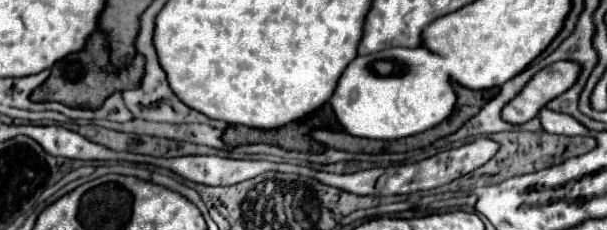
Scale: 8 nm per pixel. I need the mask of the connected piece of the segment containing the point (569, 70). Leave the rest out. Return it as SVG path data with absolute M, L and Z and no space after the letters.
M554 62L532 76L532 80L502 108L500 116L508 124L524 124L532 120L546 102L566 92L574 78L578 78L578 68L574 62Z

